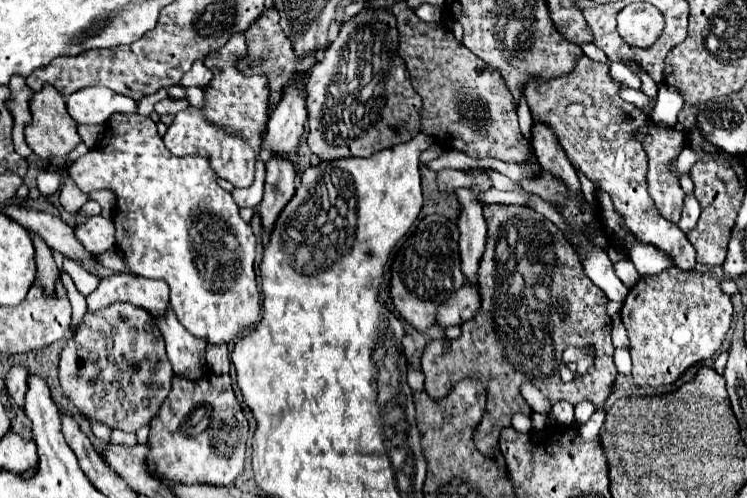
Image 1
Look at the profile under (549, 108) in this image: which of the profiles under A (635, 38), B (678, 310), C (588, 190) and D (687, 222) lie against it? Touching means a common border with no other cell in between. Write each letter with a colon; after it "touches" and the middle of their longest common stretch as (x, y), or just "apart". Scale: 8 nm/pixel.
A: apart
B: touches (682, 270)
C: touches (587, 177)
D: touches (681, 228)

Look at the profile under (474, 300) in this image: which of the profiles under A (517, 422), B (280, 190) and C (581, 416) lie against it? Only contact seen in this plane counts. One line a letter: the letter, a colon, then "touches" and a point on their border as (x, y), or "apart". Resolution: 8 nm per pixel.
A: apart
B: apart
C: apart

